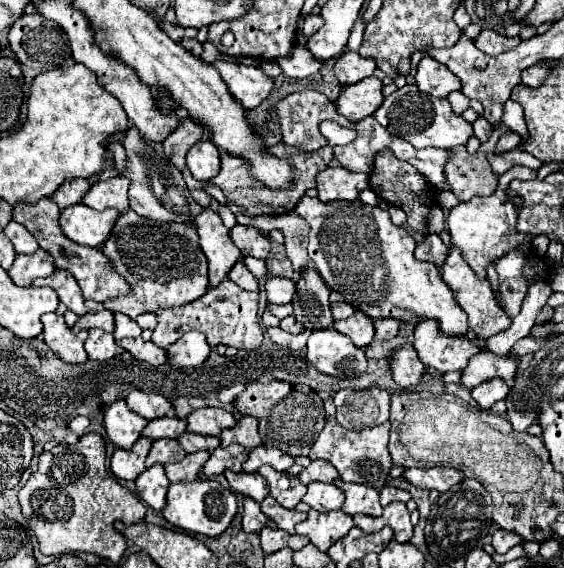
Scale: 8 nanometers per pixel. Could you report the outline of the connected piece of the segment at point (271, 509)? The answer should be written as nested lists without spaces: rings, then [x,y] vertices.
[[[265,497],[265,499],[263,499],[261,511],[263,511],[271,521],[275,521],[279,529],[287,531],[289,535],[295,533],[295,525],[297,525],[299,521],[304,521],[307,518],[306,512],[298,512],[295,511],[295,509],[285,509],[285,507],[281,507],[277,501],[273,501],[273,497]]]

